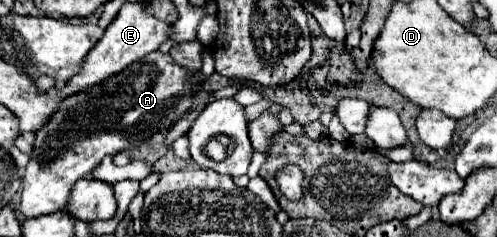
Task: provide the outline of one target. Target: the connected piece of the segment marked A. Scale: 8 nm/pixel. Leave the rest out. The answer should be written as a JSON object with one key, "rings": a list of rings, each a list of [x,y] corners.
{"rings":[[[152,52],[102,86],[66,98],[56,116],[36,134],[32,160],[22,178],[22,200],[18,208],[22,216],[36,218],[64,210],[74,182],[78,178],[90,178],[90,172],[104,156],[120,150],[130,152],[156,132],[170,128],[192,108],[192,86],[198,78],[200,74],[186,78],[186,70],[178,68],[178,64],[170,60],[170,54]]]}

